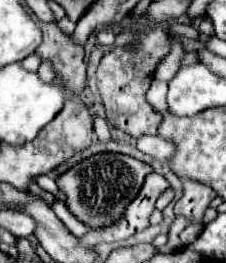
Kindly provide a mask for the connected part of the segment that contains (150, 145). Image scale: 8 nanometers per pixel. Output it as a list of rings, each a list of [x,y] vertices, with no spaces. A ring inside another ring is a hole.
[[[141,136],[137,140],[137,148],[167,162],[167,158],[175,152],[175,146],[169,140],[163,140],[161,136]]]

